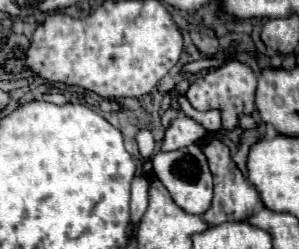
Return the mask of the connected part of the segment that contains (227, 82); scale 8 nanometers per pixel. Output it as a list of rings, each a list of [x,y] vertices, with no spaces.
[[[230,52],[224,58],[224,66],[216,68],[214,72],[208,72],[200,78],[194,78],[186,96],[196,110],[202,110],[202,112],[220,110],[222,112],[222,130],[234,130],[238,126],[238,116],[252,114],[256,108],[256,104],[254,104],[256,84],[258,84],[258,74],[254,74],[254,70],[248,64],[236,60],[236,56]]]

